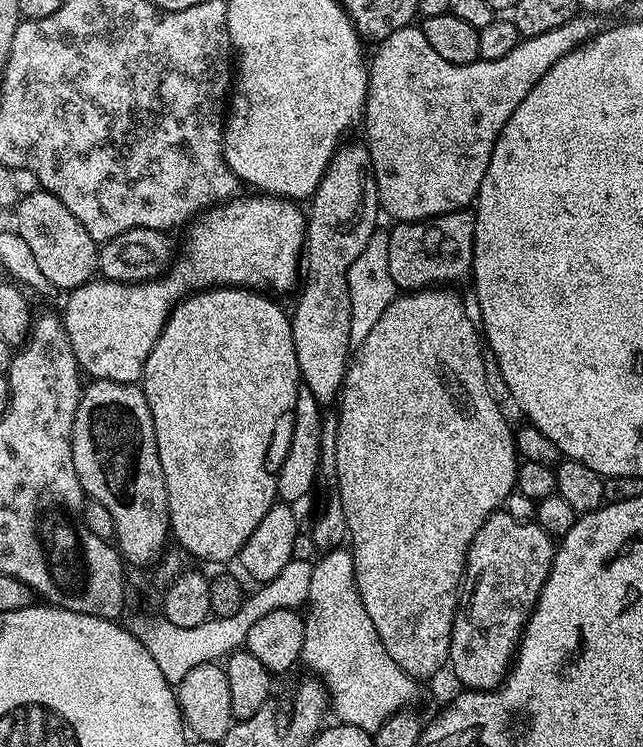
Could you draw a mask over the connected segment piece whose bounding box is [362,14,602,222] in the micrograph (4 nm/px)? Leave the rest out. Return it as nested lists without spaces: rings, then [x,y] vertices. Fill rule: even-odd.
[[[577,14],[574,18],[570,18],[570,22],[558,26],[555,30],[546,30],[546,34],[541,36],[521,39],[520,44],[514,46],[514,50],[510,50],[510,54],[506,54],[506,58],[498,58],[497,60],[478,59],[471,65],[446,62],[446,58],[440,57],[430,47],[430,42],[426,42],[426,34],[423,27],[420,26],[409,26],[402,30],[394,30],[394,34],[390,34],[385,40],[379,41],[375,45],[376,53],[373,56],[371,53],[370,63],[368,64],[368,93],[364,103],[362,129],[364,128],[365,134],[368,135],[366,147],[370,158],[374,162],[374,178],[378,186],[381,209],[385,213],[389,212],[394,218],[393,221],[396,222],[429,220],[432,216],[445,216],[448,212],[467,209],[475,201],[478,190],[482,186],[482,178],[486,174],[486,166],[490,166],[490,154],[494,150],[498,134],[502,134],[502,126],[506,126],[510,114],[514,114],[514,110],[518,110],[518,102],[522,102],[522,98],[526,98],[526,94],[530,94],[530,90],[534,90],[534,86],[542,78],[542,74],[546,74],[546,70],[550,70],[550,66],[554,66],[554,62],[558,62],[558,58],[570,54],[570,50],[574,50],[579,44],[585,44],[587,40],[592,39],[597,32],[601,31],[601,28],[601,21],[597,17],[591,14]]]

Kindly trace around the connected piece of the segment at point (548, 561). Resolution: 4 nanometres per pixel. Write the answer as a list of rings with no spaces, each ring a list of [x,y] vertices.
[[[508,510],[498,511],[482,522],[482,530],[474,534],[468,547],[468,563],[464,570],[464,583],[448,651],[450,669],[464,683],[465,689],[486,692],[490,688],[497,688],[506,679],[530,614],[536,609],[546,578],[552,573],[552,559],[555,557],[553,537],[548,536],[546,530],[542,530],[535,522],[527,524],[524,520],[518,520]]]

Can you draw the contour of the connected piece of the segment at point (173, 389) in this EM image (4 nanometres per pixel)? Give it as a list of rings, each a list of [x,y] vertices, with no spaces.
[[[221,286],[197,290],[184,297],[171,312],[164,323],[158,342],[154,342],[154,350],[150,350],[150,358],[144,363],[142,387],[144,397],[150,406],[150,414],[154,418],[154,438],[158,446],[158,462],[162,462],[162,474],[168,491],[168,527],[171,539],[177,540],[186,551],[200,560],[209,560],[212,564],[220,564],[223,560],[235,561],[239,557],[242,546],[246,546],[246,538],[254,534],[254,526],[266,518],[266,510],[277,503],[276,477],[268,472],[268,447],[272,444],[272,435],[280,424],[280,419],[287,417],[296,407],[296,392],[302,386],[298,358],[294,354],[294,338],[292,337],[292,321],[287,311],[283,312],[272,300],[271,295],[251,288]]]

